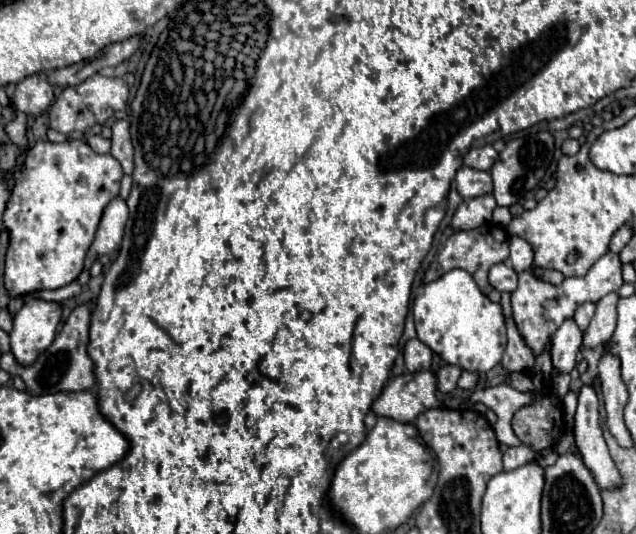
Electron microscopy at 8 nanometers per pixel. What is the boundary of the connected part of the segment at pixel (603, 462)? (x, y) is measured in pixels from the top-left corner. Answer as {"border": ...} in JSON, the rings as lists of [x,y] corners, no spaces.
{"border":[[[584,385],[578,393],[578,409],[574,415],[574,441],[586,467],[592,471],[598,487],[614,487],[618,483],[618,469],[610,459],[606,441],[600,429],[598,415],[598,391],[592,385]]]}

